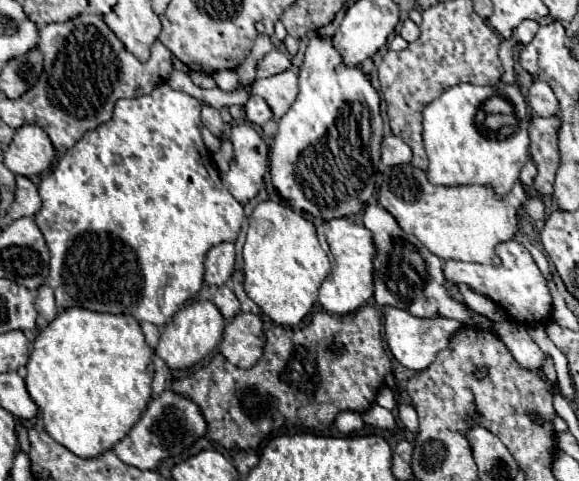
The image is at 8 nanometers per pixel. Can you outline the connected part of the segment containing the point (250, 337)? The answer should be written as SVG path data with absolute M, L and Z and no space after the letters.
M239 313L225 325L219 351L225 355L229 363L241 369L249 369L263 355L263 347L263 321L253 313Z

